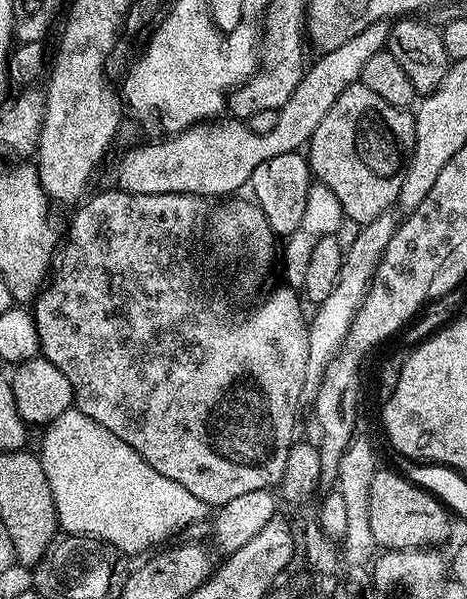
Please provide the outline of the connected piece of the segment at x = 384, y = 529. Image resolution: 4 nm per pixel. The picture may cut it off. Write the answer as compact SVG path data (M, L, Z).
M379 468L369 491L369 523L376 547L384 551L438 547L438 542L445 541L451 530L447 507L430 490L416 486L410 478L392 470Z

